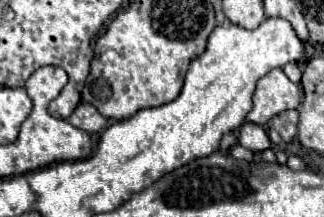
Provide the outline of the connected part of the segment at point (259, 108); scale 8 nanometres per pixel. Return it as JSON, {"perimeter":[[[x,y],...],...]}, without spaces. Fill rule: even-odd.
{"perimeter":[[[274,68],[264,78],[260,78],[256,92],[254,92],[254,106],[246,114],[248,122],[266,126],[276,114],[298,108],[302,100],[302,88],[288,80],[282,68]]]}

